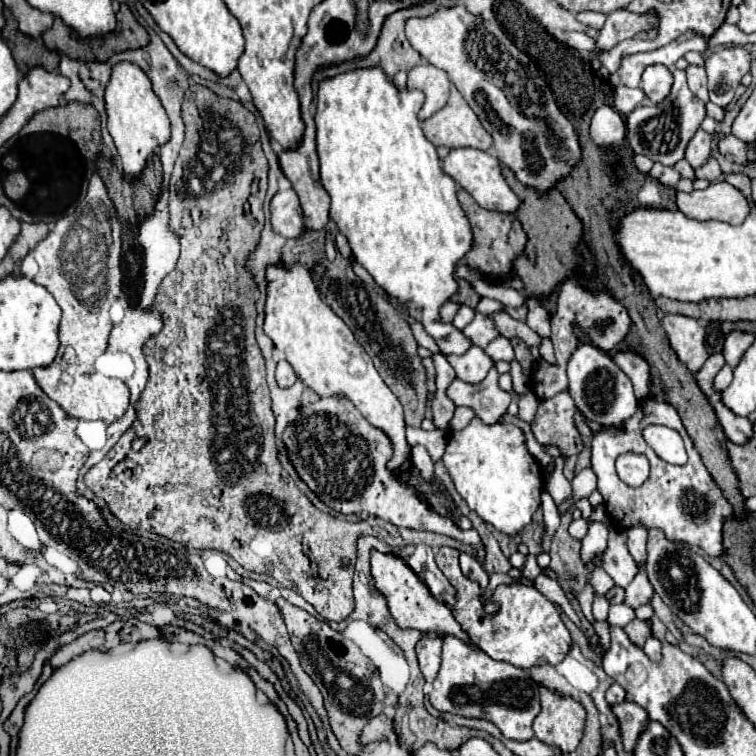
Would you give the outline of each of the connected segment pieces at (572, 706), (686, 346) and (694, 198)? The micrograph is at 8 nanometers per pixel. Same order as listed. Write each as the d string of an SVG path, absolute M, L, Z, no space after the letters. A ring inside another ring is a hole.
M542 687L540 689L540 703L542 703L542 711L534 721L534 735L538 741L558 747L562 753L570 753L578 747L580 739L582 739L582 731L584 731L584 719L586 713L582 709L580 703L576 703L570 697L560 697L558 693Z
M664 315L662 327L678 359L692 373L698 373L698 369L708 359L708 351L704 347L704 327L696 319L684 315Z
M726 181L710 183L704 191L676 193L676 207L696 221L726 221L740 225L750 213L746 197Z

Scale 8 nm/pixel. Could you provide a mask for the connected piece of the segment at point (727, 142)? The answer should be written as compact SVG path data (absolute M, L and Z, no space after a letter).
M734 135L722 137L718 143L718 149L722 155L735 161L737 164L743 164L746 161L746 143L736 139Z

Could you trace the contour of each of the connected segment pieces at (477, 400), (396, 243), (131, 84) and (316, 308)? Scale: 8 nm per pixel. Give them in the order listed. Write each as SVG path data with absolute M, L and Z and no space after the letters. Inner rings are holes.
M495 365L490 369L486 379L478 384L469 384L454 379L446 391L454 405L464 405L474 411L478 419L486 425L494 425L506 413L512 395L498 387L498 371Z
M370 67L370 69L356 69L352 73L344 73L338 75L334 79L326 79L320 83L318 89L318 111L316 111L316 141L318 141L318 157L320 157L320 177L322 177L322 185L328 191L330 199L332 199L332 207L330 207L330 219L336 223L338 231L348 239L350 247L352 247L352 255L356 259L356 263L360 263L376 281L378 287L382 287L388 297L398 299L398 307L402 311L406 311L412 319L420 321L424 325L424 329L444 329L444 353L454 353L454 355L462 355L470 349L470 339L456 329L452 323L442 323L440 321L440 307L458 291L458 283L454 279L456 273L456 265L458 261L472 249L472 227L470 221L464 213L464 209L460 207L458 199L456 199L456 183L452 177L448 177L442 167L440 167L440 159L436 155L436 147L426 141L420 121L418 121L418 111L424 103L424 93L422 91L398 91L394 87L394 83L384 75L384 71L380 67Z
M120 63L114 67L112 77L106 85L106 113L108 113L108 131L114 137L122 167L124 179L134 183L142 177L146 163L170 139L170 121L162 103L158 101L150 79L146 73L134 63Z
M274 265L268 267L268 299L266 299L266 319L264 319L264 333L272 339L278 351L284 353L286 361L296 371L298 379L318 393L318 397L332 397L342 393L348 397L354 407L360 409L360 413L376 427L390 437L392 443L392 457L388 461L388 469L398 475L398 479L410 487L416 489L418 499L428 505L438 515L454 517L454 503L446 487L434 479L426 481L420 471L412 463L412 447L406 441L406 421L400 401L394 397L394 393L386 387L378 371L374 369L368 353L362 349L362 345L354 339L352 331L346 327L346 323L322 301L316 283L312 281L312 275L302 265L284 267ZM410 461L408 471L400 471L400 467Z

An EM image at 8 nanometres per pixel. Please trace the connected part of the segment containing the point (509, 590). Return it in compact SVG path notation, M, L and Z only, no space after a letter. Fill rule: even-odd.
M442 547L436 555L436 563L440 571L450 579L450 583L458 589L458 601L452 607L452 613L454 619L462 625L462 631L468 635L470 643L482 649L490 659L504 661L520 669L530 669L532 665L558 665L566 657L572 639L554 605L538 589L512 583L510 587L498 587L500 613L496 617L486 615L480 605L482 591L474 581L462 575L458 567L458 555L460 551Z

